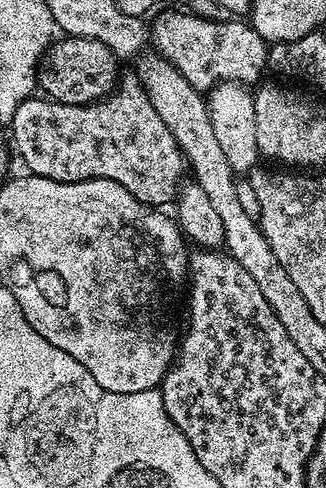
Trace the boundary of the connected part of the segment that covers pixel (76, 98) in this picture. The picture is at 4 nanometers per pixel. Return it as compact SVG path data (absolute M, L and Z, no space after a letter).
M60 37L44 53L38 68L38 87L53 103L86 105L99 103L112 94L118 83L116 54L102 41Z

